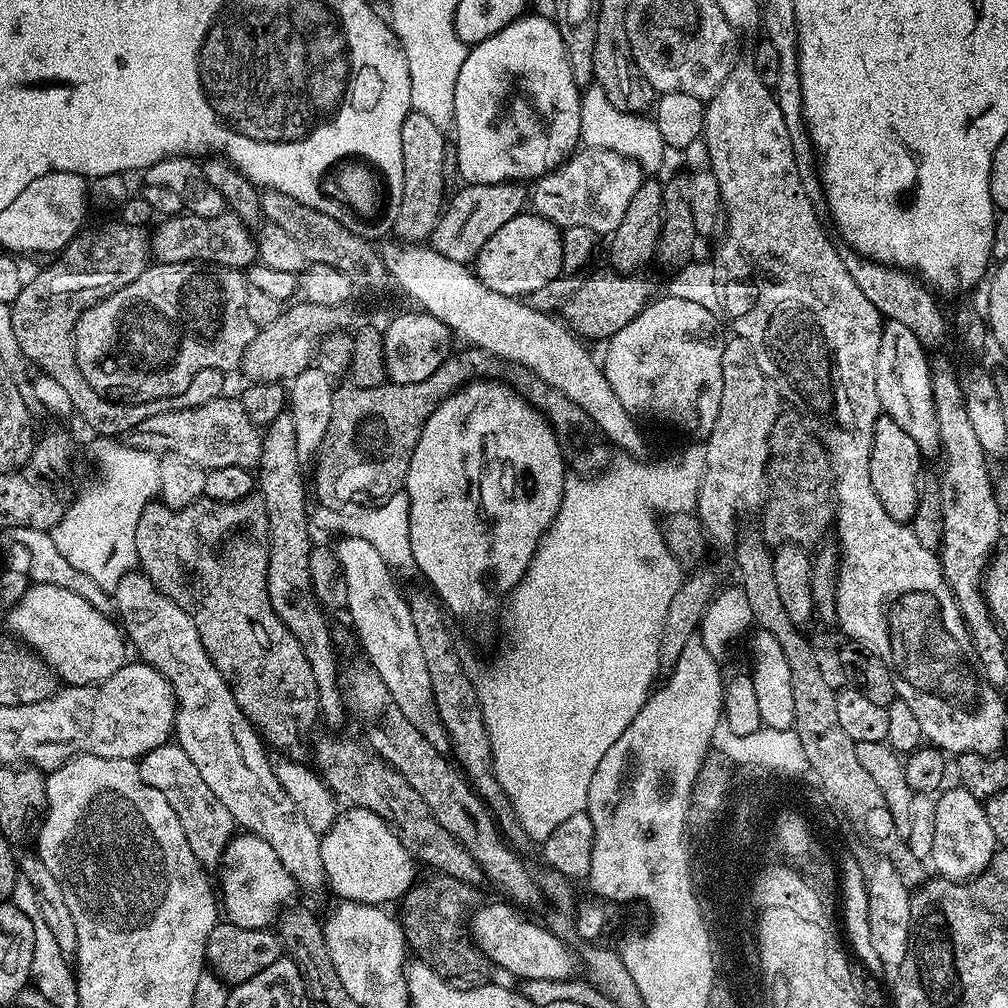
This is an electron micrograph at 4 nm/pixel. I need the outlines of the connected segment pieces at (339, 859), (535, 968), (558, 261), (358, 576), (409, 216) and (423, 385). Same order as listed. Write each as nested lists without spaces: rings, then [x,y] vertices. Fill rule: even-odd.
[[[348,806],[337,815],[328,831],[320,837],[322,850],[322,866],[327,887],[332,887],[340,895],[339,899],[353,904],[391,905],[391,900],[399,901],[416,884],[418,874],[417,861],[410,850],[400,840],[400,833],[388,821],[382,819],[374,810],[366,810],[355,806]]]
[[[481,903],[470,920],[473,942],[485,958],[495,967],[510,970],[517,981],[530,979],[570,980],[578,972],[578,956],[563,944],[561,937],[551,927],[543,928],[526,917],[511,903]]]
[[[525,210],[510,218],[502,230],[495,232],[482,246],[474,261],[474,275],[487,288],[503,296],[523,298],[532,290],[541,289],[546,282],[557,279],[564,272],[562,266],[562,232],[546,218]]]
[[[341,535],[339,539],[336,560],[348,591],[348,616],[360,635],[360,644],[368,655],[367,663],[382,678],[394,702],[398,702],[398,710],[410,718],[434,747],[443,749],[449,743],[448,733],[440,723],[430,670],[426,670],[426,658],[422,658],[422,646],[418,643],[418,632],[414,630],[405,593],[396,589],[393,569],[366,538]]]
[[[411,111],[406,122],[402,122],[402,206],[398,206],[398,218],[394,232],[404,242],[424,242],[429,239],[446,203],[443,162],[448,146],[444,141],[445,129],[434,126],[426,114]]]
[[[464,346],[422,382],[385,382],[369,388],[337,387],[332,394],[330,430],[314,461],[314,496],[332,510],[372,506],[405,487],[408,467],[418,438],[434,410],[465,384],[489,375],[493,361],[481,348]]]

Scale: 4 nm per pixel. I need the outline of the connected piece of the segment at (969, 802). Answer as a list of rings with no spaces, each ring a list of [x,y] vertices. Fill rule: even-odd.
[[[948,786],[936,796],[936,809],[934,810],[934,850],[930,857],[930,864],[937,868],[939,875],[945,880],[970,880],[992,861],[992,855],[998,851],[994,838],[994,830],[990,830],[990,822],[984,813],[984,806],[977,796],[967,792],[959,786]]]

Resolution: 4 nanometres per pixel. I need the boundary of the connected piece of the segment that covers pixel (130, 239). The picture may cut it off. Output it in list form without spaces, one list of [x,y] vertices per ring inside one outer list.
[[[119,222],[104,224],[101,228],[88,228],[77,232],[69,244],[59,253],[58,259],[61,264],[52,264],[49,268],[44,268],[36,277],[29,279],[25,283],[22,294],[11,305],[14,337],[20,347],[21,357],[25,361],[30,360],[40,367],[39,371],[45,376],[54,378],[58,386],[66,389],[66,394],[70,394],[70,402],[73,411],[78,417],[84,419],[84,424],[88,428],[93,428],[97,437],[123,437],[134,426],[146,422],[148,416],[154,416],[162,411],[162,404],[159,400],[152,400],[148,404],[133,404],[131,402],[121,402],[112,400],[108,396],[103,396],[96,392],[80,375],[79,363],[72,362],[68,368],[68,347],[73,347],[76,334],[76,323],[78,318],[90,306],[94,306],[100,300],[104,300],[110,294],[125,288],[130,282],[137,280],[148,268],[150,263],[150,236],[144,228],[138,226],[126,226]]]

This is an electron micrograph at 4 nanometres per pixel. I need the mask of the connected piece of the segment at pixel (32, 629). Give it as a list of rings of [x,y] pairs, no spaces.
[[[33,583],[25,587],[22,598],[11,606],[13,608],[8,612],[7,631],[32,651],[37,652],[56,671],[57,677],[65,685],[101,684],[126,663],[126,636],[121,625],[115,619],[112,621],[113,617],[109,613],[98,610],[90,602],[86,602],[86,598],[74,594],[74,590],[62,590],[62,586]]]

